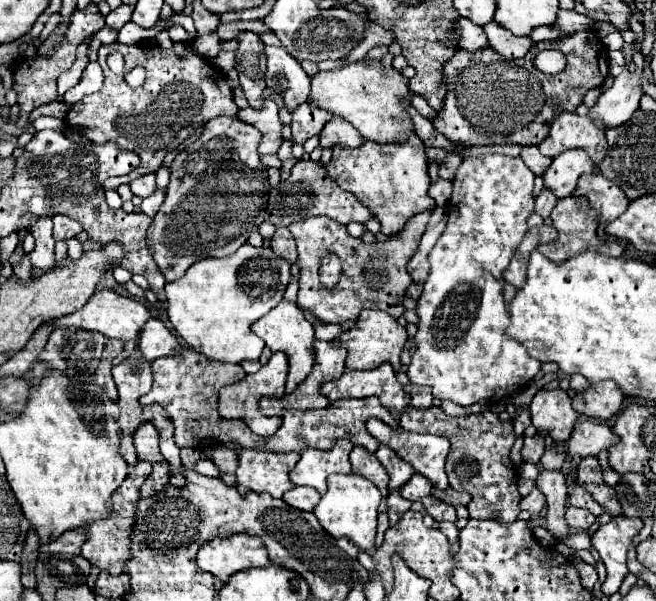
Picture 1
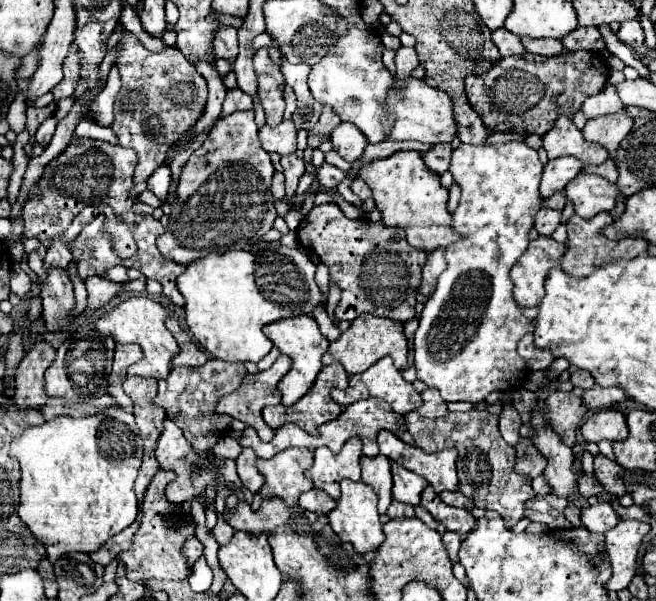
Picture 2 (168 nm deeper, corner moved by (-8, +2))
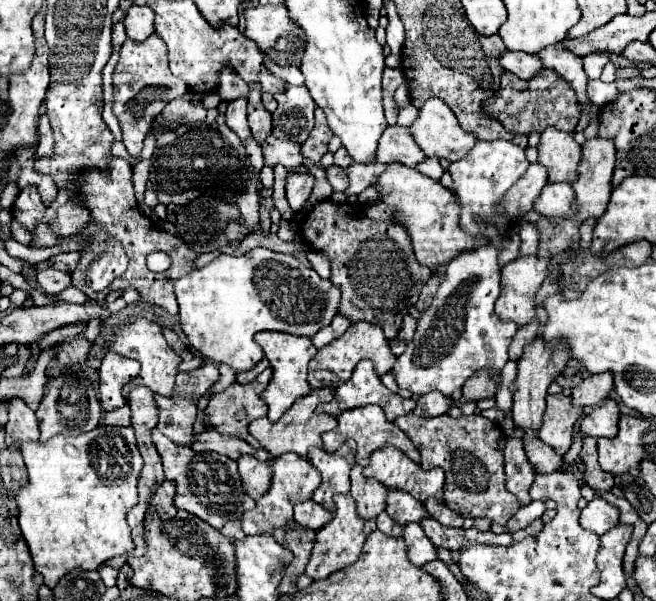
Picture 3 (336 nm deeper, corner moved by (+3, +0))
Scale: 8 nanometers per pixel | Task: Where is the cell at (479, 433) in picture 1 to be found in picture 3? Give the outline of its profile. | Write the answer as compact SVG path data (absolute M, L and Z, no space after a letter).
M414 413L398 417L394 423L418 447L422 455L422 469L440 467L446 473L444 503L456 513L460 513L464 519L484 517L492 523L506 525L508 519L518 511L518 501L506 489L504 481L506 435L498 423L482 415L462 415L460 419L440 415L426 419Z

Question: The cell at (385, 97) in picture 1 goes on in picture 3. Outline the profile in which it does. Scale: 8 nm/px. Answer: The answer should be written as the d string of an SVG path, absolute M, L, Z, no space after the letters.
M440 99L426 101L420 109L420 117L408 129L426 157L444 157L450 163L466 157L472 145L478 143L478 137L464 131L452 109Z

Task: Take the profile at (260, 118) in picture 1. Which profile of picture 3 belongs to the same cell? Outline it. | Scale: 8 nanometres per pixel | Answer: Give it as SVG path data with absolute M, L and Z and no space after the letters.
M272 135L262 143L262 153L264 153L264 163L268 167L282 165L288 169L288 173L294 173L296 167L304 165L300 145L296 145L292 141L280 141Z

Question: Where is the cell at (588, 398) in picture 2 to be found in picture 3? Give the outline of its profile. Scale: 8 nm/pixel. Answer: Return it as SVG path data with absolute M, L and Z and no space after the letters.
M606 371L606 373L598 373L598 375L588 375L588 377L584 377L584 381L580 385L572 387L572 399L580 407L598 405L610 395L612 387L614 387L612 373Z

